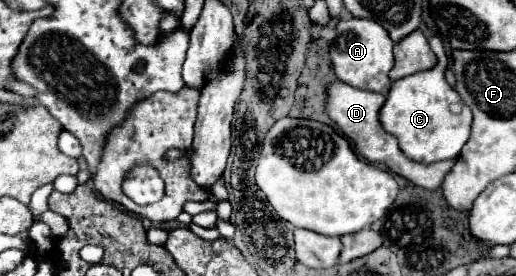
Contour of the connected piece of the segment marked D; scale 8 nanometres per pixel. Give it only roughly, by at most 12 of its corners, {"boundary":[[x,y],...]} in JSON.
{"boundary":[[330,85],[326,111],[370,163],[436,191],[454,161],[408,159],[384,131],[386,95]]}

